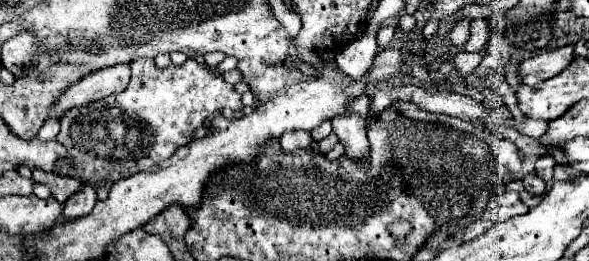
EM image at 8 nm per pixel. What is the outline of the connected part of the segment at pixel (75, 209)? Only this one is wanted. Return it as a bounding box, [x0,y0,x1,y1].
[64,183,96,221]

